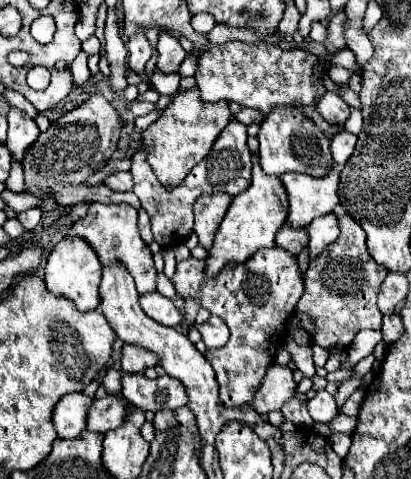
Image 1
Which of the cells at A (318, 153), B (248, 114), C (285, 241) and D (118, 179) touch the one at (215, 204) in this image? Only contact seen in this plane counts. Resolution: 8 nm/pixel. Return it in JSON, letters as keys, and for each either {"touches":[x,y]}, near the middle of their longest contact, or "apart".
{"A":"apart","B":"apart","C":"apart","D":"apart"}

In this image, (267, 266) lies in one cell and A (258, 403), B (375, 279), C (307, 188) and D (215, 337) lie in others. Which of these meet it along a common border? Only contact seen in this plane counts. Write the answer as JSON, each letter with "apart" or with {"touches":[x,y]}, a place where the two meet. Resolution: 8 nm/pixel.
{"A":{"touches":[261,381]},"B":{"touches":[300,296]},"C":"apart","D":{"touches":[226,326]}}

